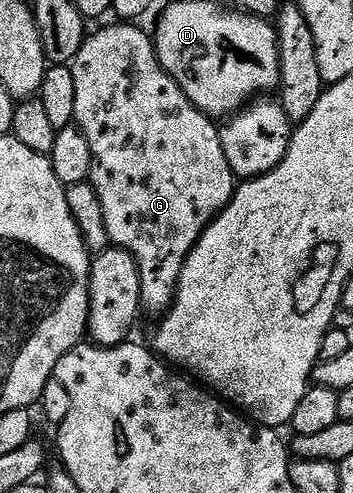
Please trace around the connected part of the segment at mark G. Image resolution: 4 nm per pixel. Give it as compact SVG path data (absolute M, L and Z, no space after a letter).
M117 24L121 26L105 26L86 37L81 45L81 51L73 57L72 68L75 76L75 112L73 122L87 136L87 144L91 144L91 156L93 167L89 173L89 183L95 188L99 196L99 204L103 204L103 220L107 223L107 236L110 243L116 249L128 250L137 261L137 267L141 273L141 304L147 311L158 310L164 312L173 305L173 296L177 292L177 282L181 279L181 269L187 260L187 256L195 248L195 244L201 238L201 233L213 223L213 219L233 198L235 189L235 175L231 164L227 164L227 156L223 152L221 132L218 123L209 115L187 100L187 96L175 84L175 80L161 67L161 61L157 59L157 48L152 37L149 38L137 27L137 24Z

